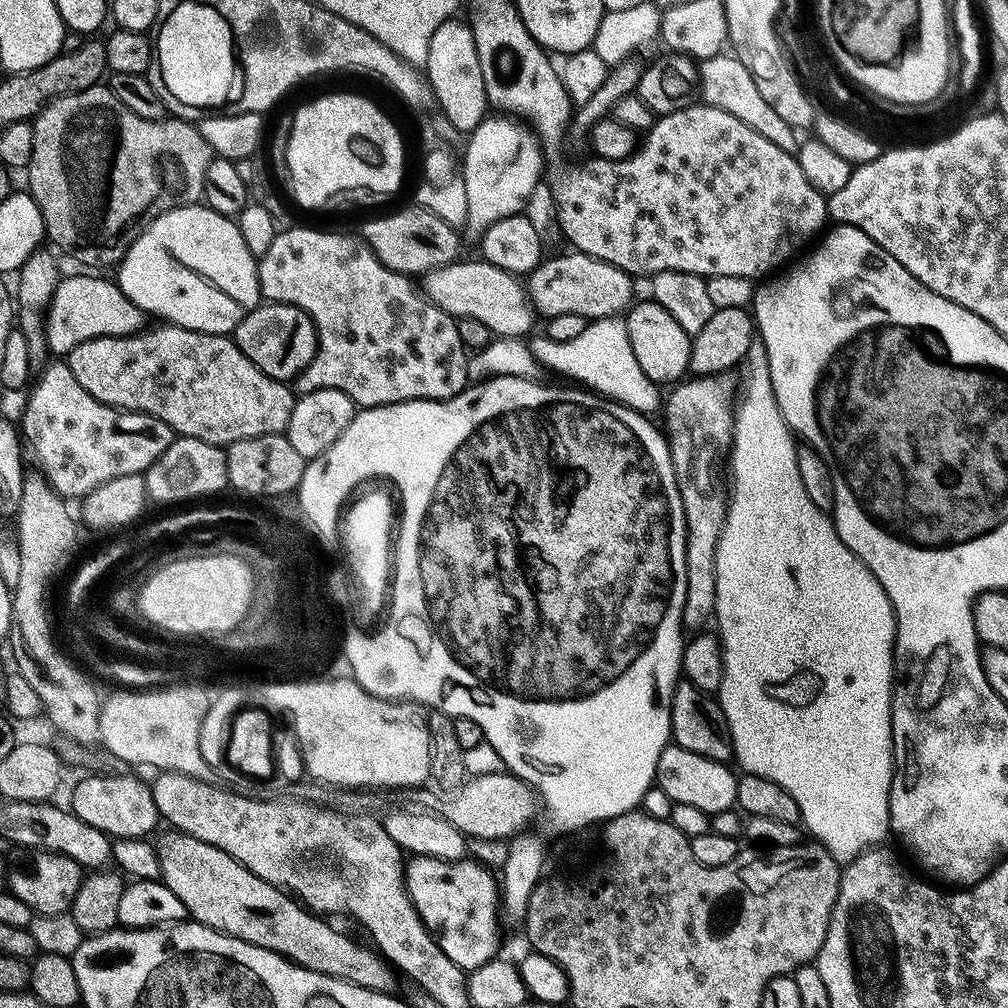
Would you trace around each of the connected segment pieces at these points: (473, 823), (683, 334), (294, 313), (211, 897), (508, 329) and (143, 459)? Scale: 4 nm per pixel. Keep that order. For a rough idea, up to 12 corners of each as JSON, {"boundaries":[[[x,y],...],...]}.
{"boundaries":[[[512,773],[469,777],[443,817],[468,838],[508,840],[538,812]],[[653,298],[624,325],[642,374],[661,386],[685,379],[692,336]],[[261,303],[236,328],[237,346],[275,380],[314,358],[303,308]],[[158,840],[195,923],[391,993],[397,973],[226,850]],[[482,258],[425,272],[424,295],[493,337],[527,337],[521,277]],[[68,363],[27,393],[22,436],[59,496],[143,474],[166,422],[98,402]]]}

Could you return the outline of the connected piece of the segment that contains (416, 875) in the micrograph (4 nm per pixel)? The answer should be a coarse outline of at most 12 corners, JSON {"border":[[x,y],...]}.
{"border":[[413,855],[404,886],[465,973],[497,959],[502,888],[476,858]]}

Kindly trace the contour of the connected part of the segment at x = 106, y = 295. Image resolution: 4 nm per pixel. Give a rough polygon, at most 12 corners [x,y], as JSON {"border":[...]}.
{"border":[[103,275],[61,279],[48,350],[145,331],[146,314]]}

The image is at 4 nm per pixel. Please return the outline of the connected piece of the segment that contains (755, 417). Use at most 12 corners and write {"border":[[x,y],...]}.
{"border":[[753,346],[716,551],[735,763],[890,832],[896,615]]}

